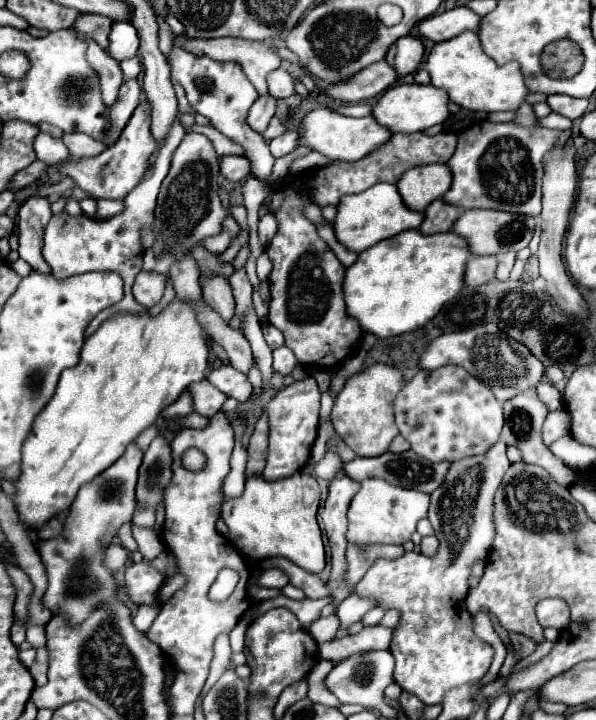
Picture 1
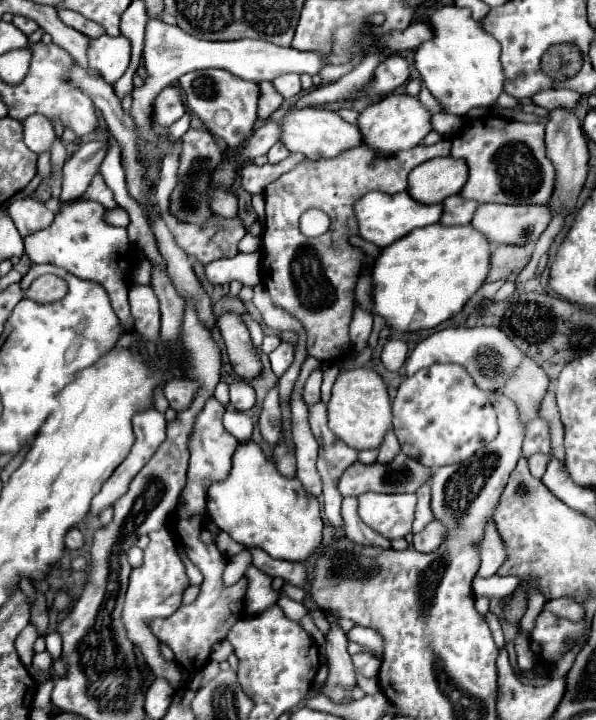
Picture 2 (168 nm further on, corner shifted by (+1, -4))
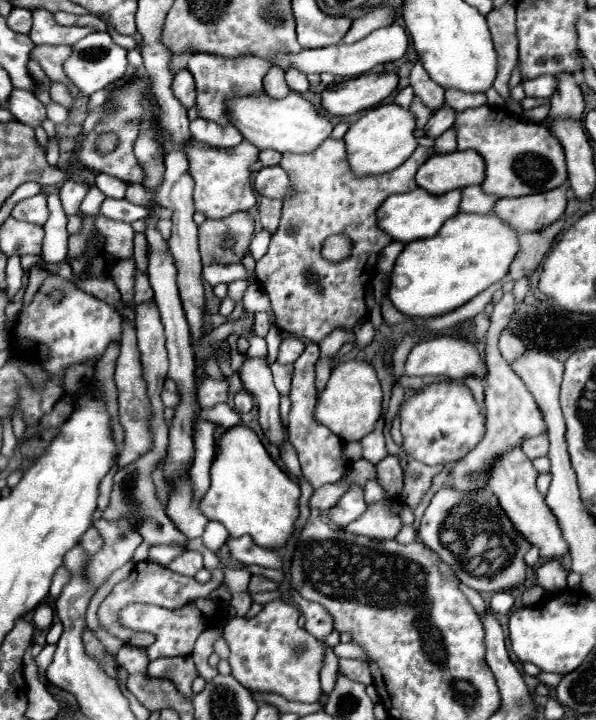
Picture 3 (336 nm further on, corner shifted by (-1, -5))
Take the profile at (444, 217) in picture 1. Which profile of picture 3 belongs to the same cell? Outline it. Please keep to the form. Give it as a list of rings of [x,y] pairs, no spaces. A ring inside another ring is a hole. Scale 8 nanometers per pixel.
[[[472,185],[472,187],[464,189],[460,211],[464,211],[464,213],[488,213],[496,201],[498,201],[496,195],[486,195],[484,191],[480,191],[480,185]]]

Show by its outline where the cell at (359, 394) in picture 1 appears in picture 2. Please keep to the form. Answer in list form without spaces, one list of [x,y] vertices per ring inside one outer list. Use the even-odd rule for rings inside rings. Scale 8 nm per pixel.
[[[356,368],[342,372],[332,388],[328,404],[328,426],[354,450],[376,450],[384,442],[384,434],[392,428],[392,406],[382,376],[372,368]]]

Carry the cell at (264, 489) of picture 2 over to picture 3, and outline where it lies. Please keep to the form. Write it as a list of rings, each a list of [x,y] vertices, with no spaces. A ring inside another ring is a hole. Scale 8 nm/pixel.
[[[238,423],[238,425],[224,431],[222,439],[216,441],[216,459],[212,463],[210,473],[212,473],[212,483],[210,483],[210,489],[206,491],[206,495],[202,497],[202,513],[208,519],[222,523],[226,527],[226,531],[230,533],[230,537],[250,535],[260,547],[278,549],[278,547],[284,547],[288,543],[288,539],[294,533],[294,521],[300,515],[300,511],[298,511],[300,485],[296,481],[292,481],[270,459],[268,451],[264,449],[258,435],[250,427],[246,427],[244,423]]]

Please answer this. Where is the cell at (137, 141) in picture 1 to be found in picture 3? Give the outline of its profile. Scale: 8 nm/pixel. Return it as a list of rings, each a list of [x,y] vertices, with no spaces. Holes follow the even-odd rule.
[[[188,69],[178,71],[174,75],[172,89],[174,89],[174,95],[180,99],[180,103],[184,107],[190,109],[196,103],[196,85],[194,85],[194,77],[192,77],[192,73]]]

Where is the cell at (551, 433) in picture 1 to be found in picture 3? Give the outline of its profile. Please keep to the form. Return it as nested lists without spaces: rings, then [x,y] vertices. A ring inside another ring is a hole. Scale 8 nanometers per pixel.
[[[538,435],[538,437],[530,437],[530,439],[524,439],[524,443],[520,445],[522,451],[530,457],[530,459],[536,459],[536,457],[544,457],[548,453],[548,437],[544,435]]]

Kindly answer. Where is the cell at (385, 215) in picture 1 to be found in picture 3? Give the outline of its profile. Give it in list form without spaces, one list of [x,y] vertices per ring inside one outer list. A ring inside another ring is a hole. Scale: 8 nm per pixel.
[[[418,187],[402,195],[390,195],[378,209],[378,227],[384,229],[388,235],[392,235],[392,239],[402,243],[432,237],[438,233],[438,229],[446,219],[450,219],[460,211],[460,199],[462,199],[462,189],[450,191],[444,195],[432,195],[422,187]]]

